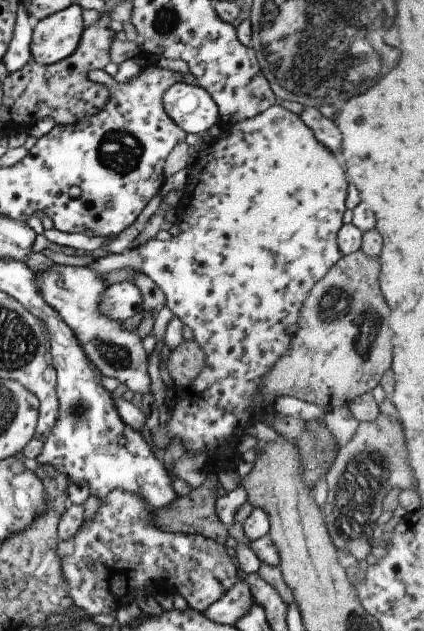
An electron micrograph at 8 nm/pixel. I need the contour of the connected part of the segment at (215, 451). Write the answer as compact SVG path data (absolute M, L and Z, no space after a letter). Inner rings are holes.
M279 101L271 104L269 108L263 110L247 120L238 121L230 128L226 129L227 136L218 136L212 142L205 144L202 150L197 152L194 161L188 166L188 180L182 189L182 196L174 203L184 204L183 212L179 216L179 226L181 232L171 235L169 240L159 241L150 239L140 244L137 248L123 250L119 254L109 254L103 258L93 258L86 266L89 270L93 270L95 274L103 275L107 272L119 270L120 268L133 268L139 272L146 274L149 280L161 290L164 294L165 306L173 313L174 316L182 322L184 326L191 329L193 340L199 345L199 348L205 354L205 364L199 372L199 376L195 378L190 385L184 390L180 390L179 402L175 404L173 410L169 411L169 420L158 426L157 432L152 434L153 446L159 449L159 453L165 450L173 438L179 438L179 442L183 444L183 449L193 450L193 452L205 452L207 458L203 463L203 469L207 473L219 473L227 470L229 462L227 458L233 456L235 452L235 444L245 430L258 421L258 418L266 411L266 407L253 411L253 402L259 398L259 384L261 384L261 376L273 367L275 360L284 354L292 341L292 335L287 334L287 326L291 326L293 322L297 322L299 318L299 308L305 300L305 296L309 294L309 290L315 282L320 281L325 273L339 258L339 249L337 248L336 236L341 228L341 216L345 211L345 195L348 183L345 174L337 164L337 160L333 152L329 152L325 146L321 146L310 128L307 128L298 115L289 112L280 105Z

